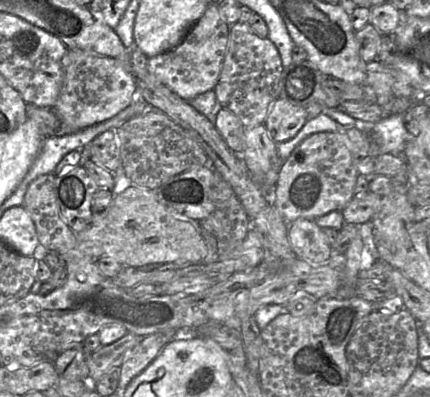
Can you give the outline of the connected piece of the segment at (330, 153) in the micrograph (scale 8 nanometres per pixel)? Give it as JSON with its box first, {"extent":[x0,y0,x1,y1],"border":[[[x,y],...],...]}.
{"extent":[275,133,358,224],"border":[[[345,133],[311,134],[280,165],[275,207],[288,224],[297,219],[314,220],[331,211],[342,211],[354,197],[358,175]]]}

